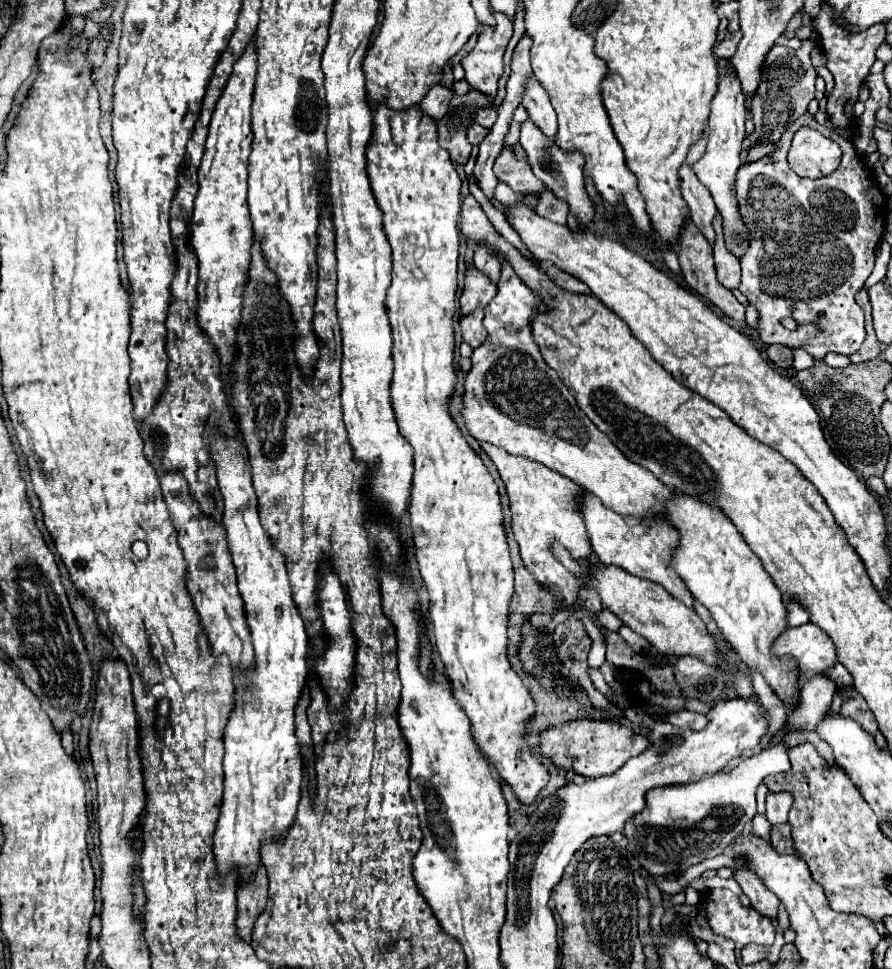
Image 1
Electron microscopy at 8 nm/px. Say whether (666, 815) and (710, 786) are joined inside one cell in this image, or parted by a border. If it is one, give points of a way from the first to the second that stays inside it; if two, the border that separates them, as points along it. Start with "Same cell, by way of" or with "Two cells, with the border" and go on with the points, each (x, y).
Same cell, by way of (664, 808)

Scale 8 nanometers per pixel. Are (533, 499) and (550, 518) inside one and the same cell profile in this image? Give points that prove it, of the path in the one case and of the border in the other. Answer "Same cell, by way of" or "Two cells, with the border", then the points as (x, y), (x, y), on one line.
Same cell, by way of (544, 507)

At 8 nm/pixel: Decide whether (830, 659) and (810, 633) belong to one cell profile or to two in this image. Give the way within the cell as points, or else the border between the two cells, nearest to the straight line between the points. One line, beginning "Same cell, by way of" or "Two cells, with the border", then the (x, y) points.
Same cell, by way of (815, 647)

